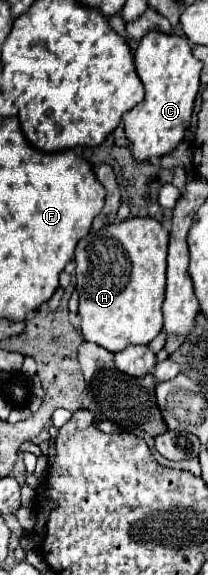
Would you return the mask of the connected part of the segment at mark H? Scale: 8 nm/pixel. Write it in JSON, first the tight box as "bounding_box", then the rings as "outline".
{"bounding_box":[75,218,169,352],"outline":[[[129,218],[111,224],[99,232],[89,232],[75,250],[77,262],[77,292],[81,332],[87,342],[93,342],[109,352],[119,352],[129,344],[149,344],[163,328],[161,304],[165,298],[165,268],[167,268],[167,238],[169,232],[155,218]]]}

